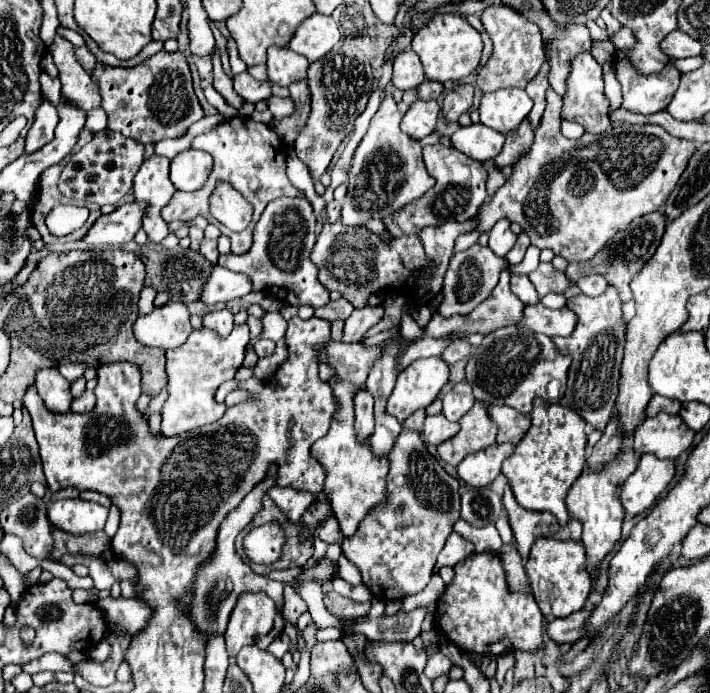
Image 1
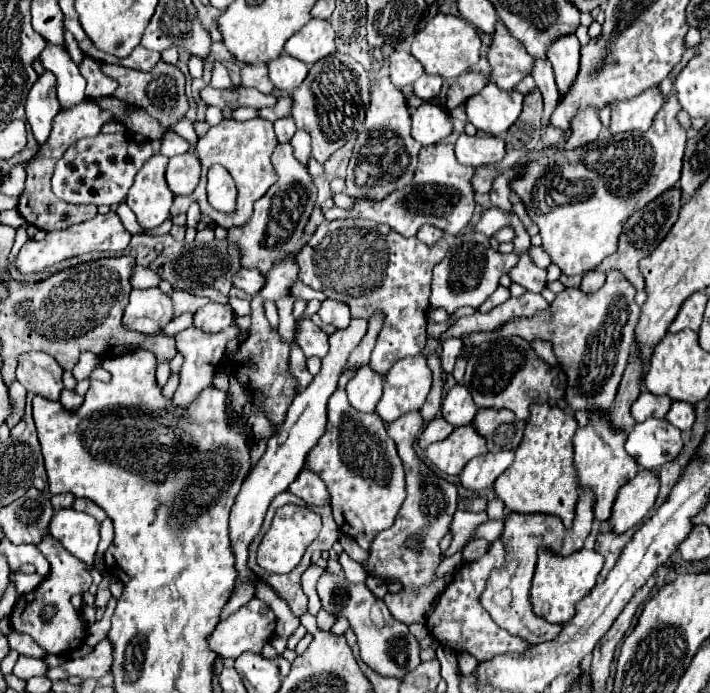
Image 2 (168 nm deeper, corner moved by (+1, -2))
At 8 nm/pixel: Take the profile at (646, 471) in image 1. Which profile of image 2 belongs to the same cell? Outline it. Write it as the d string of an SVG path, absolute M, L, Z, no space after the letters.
M640 470L616 496L610 524L614 534L624 534L628 528L642 522L652 510L658 496L658 478L648 470Z

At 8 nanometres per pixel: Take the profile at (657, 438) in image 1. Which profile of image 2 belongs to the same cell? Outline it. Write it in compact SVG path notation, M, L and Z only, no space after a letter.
M650 418L640 422L628 432L626 452L638 462L640 468L652 470L674 460L682 450L682 434L668 420Z

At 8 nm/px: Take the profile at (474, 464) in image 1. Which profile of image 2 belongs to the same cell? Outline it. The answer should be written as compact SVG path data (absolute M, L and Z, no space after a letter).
M510 450L476 456L460 472L460 484L472 492L492 488L494 480L512 464L512 460L514 460L514 452Z

